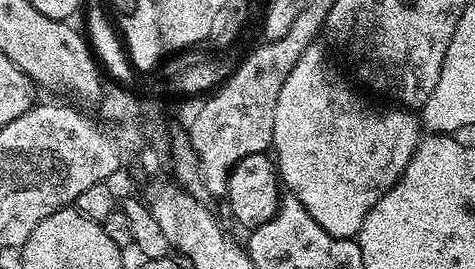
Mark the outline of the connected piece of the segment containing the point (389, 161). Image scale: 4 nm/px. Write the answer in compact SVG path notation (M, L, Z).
M319 42L311 44L309 50L305 50L305 54L301 54L301 58L297 58L297 66L293 66L293 74L289 74L289 78L285 78L285 86L281 86L281 94L277 98L277 111L273 113L273 156L277 161L277 171L282 187L290 195L296 196L301 202L301 206L305 206L305 210L309 210L309 215L312 216L313 222L317 222L317 226L321 226L321 230L325 230L330 236L335 237L336 240L349 240L358 237L361 226L369 214L369 210L373 210L373 206L377 206L377 202L399 181L401 174L409 166L409 162L413 158L413 154L417 150L421 139L421 120L414 111L402 106L374 108L331 65L331 60L327 57L327 52L321 45L322 43Z

